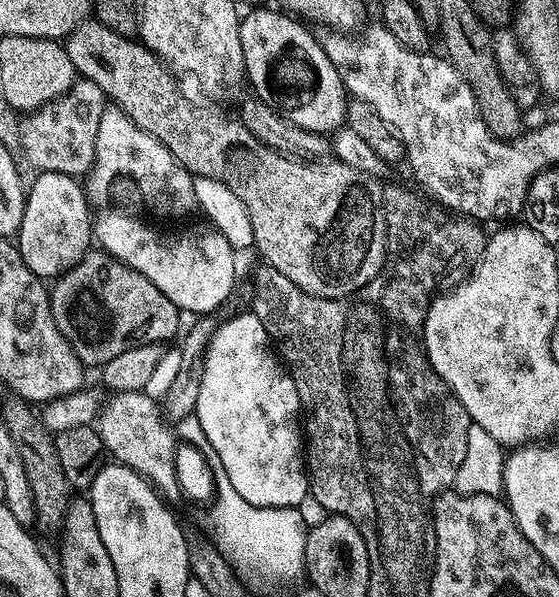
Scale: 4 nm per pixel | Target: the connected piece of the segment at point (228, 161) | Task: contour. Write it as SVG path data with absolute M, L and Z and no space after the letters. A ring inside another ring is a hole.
M96 19L76 26L64 44L79 78L96 83L136 127L160 139L194 177L216 179L236 194L248 211L248 219L252 219L253 248L258 249L273 272L284 275L284 279L317 297L348 297L382 270L386 260L386 211L382 207L384 185L379 178L357 167L348 167L348 163L333 155L325 159L287 156L252 135L237 116L229 117L224 110L213 109L210 105L193 105L178 90L175 74L161 57L146 48L141 40L116 35L116 31L104 27Z

